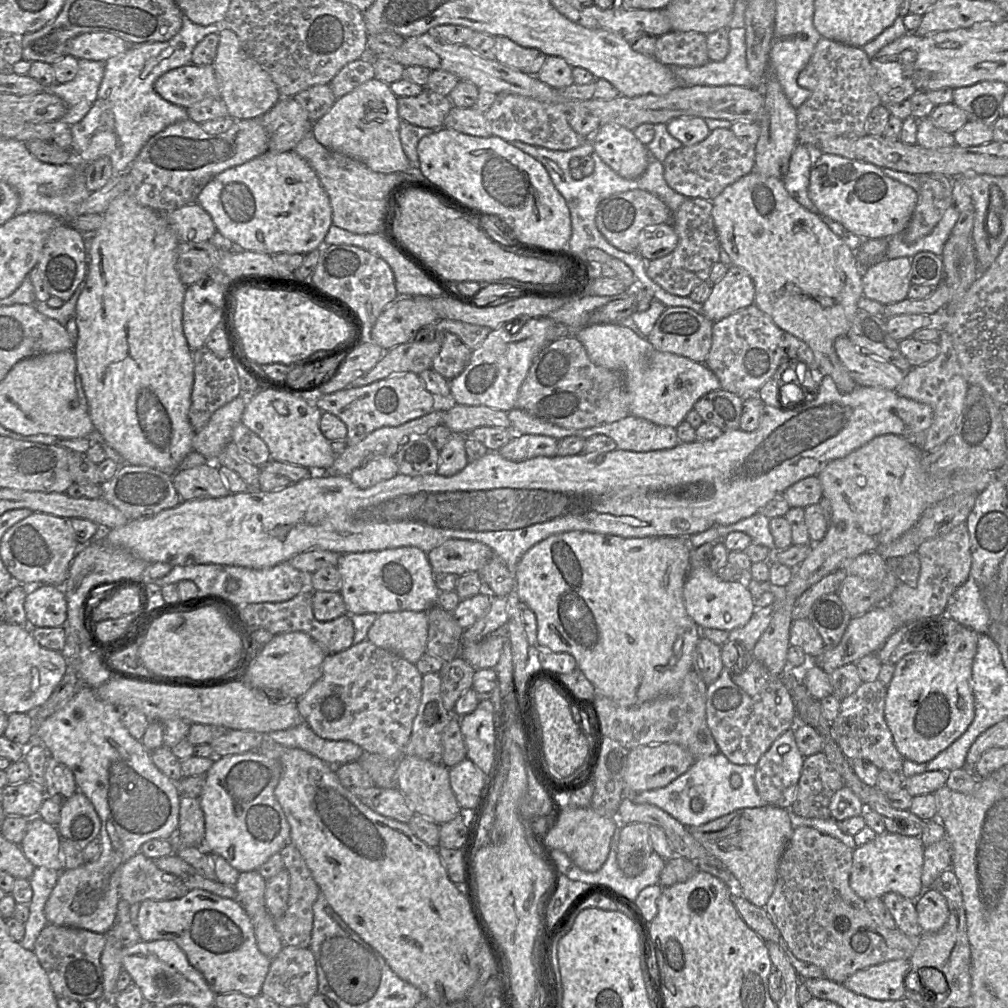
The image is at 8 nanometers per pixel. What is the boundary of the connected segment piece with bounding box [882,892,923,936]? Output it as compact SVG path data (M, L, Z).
M894 892L886 893L882 900L900 931L908 936L920 936L922 934L915 901Z

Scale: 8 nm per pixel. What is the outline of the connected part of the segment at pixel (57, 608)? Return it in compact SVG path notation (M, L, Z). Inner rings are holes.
M49 584L27 587L24 609L28 626L64 626L67 619L67 600L63 588Z

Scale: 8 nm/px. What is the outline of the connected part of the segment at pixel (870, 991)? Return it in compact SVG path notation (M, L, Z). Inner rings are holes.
M910 959L890 960L859 970L842 985L856 994L875 1000L899 1000L906 996L905 978Z

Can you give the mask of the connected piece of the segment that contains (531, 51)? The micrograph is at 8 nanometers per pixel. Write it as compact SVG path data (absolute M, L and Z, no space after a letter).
M494 36L495 59L503 65L537 76L546 55L535 48L522 47L505 36Z

